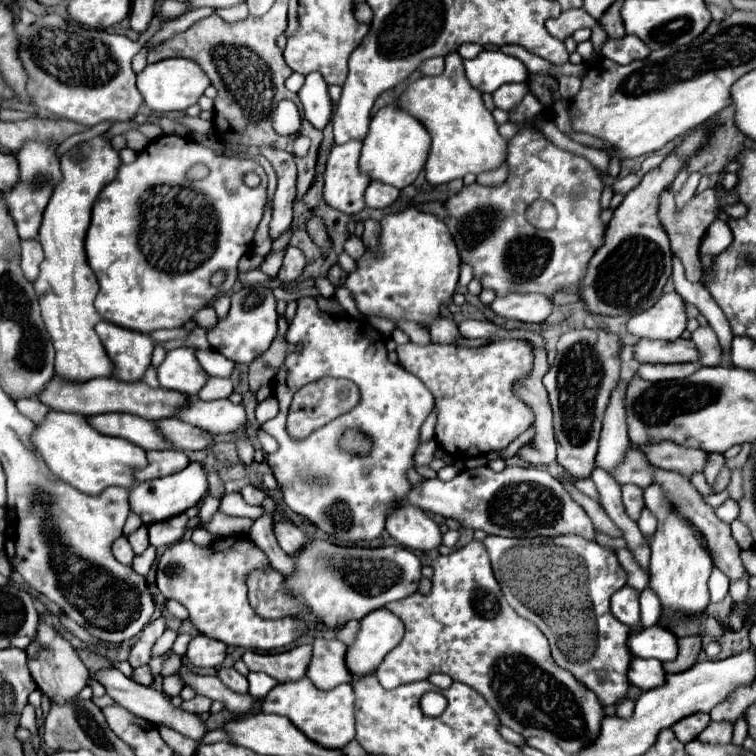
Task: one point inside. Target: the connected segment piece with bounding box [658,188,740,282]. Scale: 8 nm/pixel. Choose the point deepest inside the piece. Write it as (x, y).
(686, 228)

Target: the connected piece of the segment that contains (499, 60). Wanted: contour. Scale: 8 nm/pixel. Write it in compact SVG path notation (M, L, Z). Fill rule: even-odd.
M482 50L476 58L464 60L466 78L480 92L494 92L506 82L526 82L526 66L500 50Z

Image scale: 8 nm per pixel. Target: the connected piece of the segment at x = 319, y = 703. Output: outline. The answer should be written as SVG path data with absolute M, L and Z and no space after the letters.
M310 678L278 684L262 700L262 712L290 718L296 728L300 728L310 740L318 742L324 748L344 748L348 742L354 740L354 734L356 734L352 684L340 684L334 690L326 690L326 692L316 688Z

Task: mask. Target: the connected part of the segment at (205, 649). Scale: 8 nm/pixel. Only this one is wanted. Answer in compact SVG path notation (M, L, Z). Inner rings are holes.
M198 634L192 638L188 652L186 652L188 660L194 666L202 666L202 668L216 668L224 662L226 658L226 644L220 640L214 640L210 636Z

